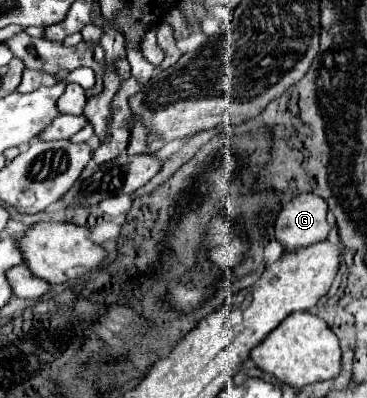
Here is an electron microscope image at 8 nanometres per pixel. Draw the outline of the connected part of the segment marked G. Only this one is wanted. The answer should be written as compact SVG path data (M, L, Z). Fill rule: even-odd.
M299 194L285 202L277 214L275 238L283 250L299 250L329 238L333 226L327 222L327 202L315 194Z

